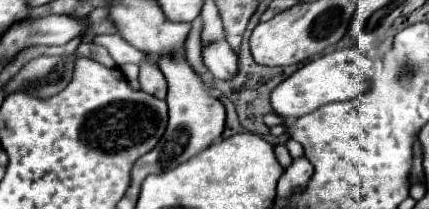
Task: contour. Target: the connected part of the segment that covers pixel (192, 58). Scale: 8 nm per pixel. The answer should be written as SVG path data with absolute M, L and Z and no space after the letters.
M197 17L193 21L193 29L189 33L189 39L187 39L187 63L193 67L193 71L197 75L203 75L207 69L205 69L205 63L201 59L201 41L199 41L199 29L201 29L201 17Z

